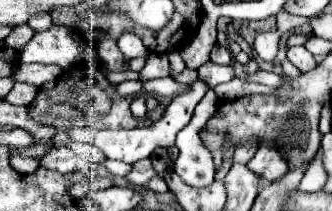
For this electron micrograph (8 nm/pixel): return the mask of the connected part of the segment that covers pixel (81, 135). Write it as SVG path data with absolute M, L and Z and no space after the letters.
M197 80L193 82L187 92L179 94L177 98L173 98L173 102L169 104L169 108L163 112L163 116L155 122L151 122L149 126L141 126L141 128L133 128L133 130L97 130L93 126L69 126L65 128L65 132L69 134L69 138L73 142L83 142L83 144L93 144L97 146L105 158L109 160L121 160L127 164L135 164L141 158L149 158L153 154L153 150L157 148L171 148L175 146L175 136L189 124L195 106L201 102L201 98L207 92L207 84Z

